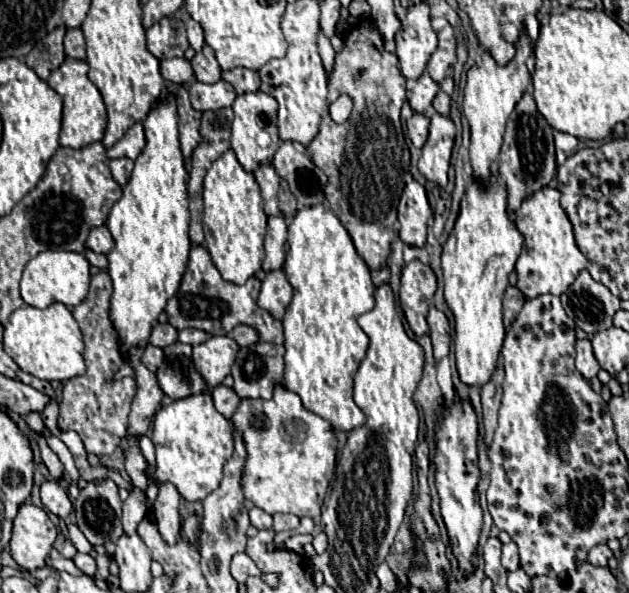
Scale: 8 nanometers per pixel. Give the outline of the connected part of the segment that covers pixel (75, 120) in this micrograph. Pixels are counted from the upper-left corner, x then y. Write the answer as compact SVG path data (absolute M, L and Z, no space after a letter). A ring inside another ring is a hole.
M67 57L65 63L57 71L53 71L53 75L47 79L49 87L63 97L63 125L61 125L61 139L59 139L61 147L83 149L103 139L105 125L107 125L105 103L99 89L89 81L87 69L89 67L85 61L75 61Z

